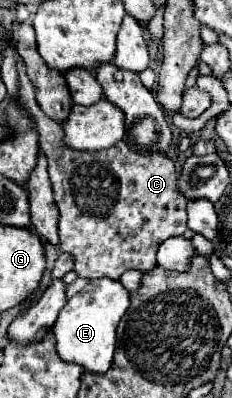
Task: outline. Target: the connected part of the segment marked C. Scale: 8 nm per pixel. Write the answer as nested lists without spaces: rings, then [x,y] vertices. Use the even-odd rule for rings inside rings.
[[[22,60],[18,62],[20,72],[20,92],[18,100],[24,104],[24,108],[36,118],[38,128],[38,144],[42,152],[48,158],[48,174],[54,190],[54,200],[60,210],[60,250],[68,252],[76,258],[74,272],[82,278],[114,278],[118,280],[126,270],[136,268],[142,272],[148,272],[156,266],[156,250],[158,246],[170,238],[170,236],[182,236],[186,232],[186,198],[178,190],[178,174],[174,168],[174,162],[166,158],[164,154],[150,154],[142,156],[138,152],[132,152],[124,142],[98,150],[98,152],[78,152],[72,148],[66,148],[64,142],[64,130],[60,124],[56,124],[52,118],[44,116],[40,106],[34,98],[34,88],[26,76],[26,68]]]

